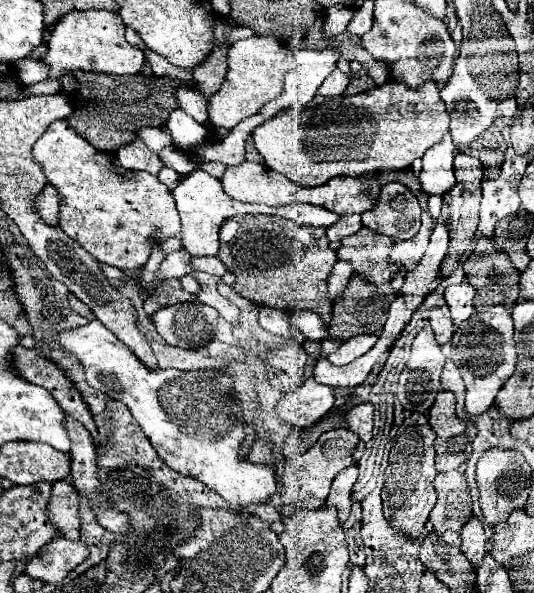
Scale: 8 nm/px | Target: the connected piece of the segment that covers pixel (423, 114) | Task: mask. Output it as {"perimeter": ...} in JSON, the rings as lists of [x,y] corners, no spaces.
{"perimeter":[[[388,81],[358,95],[330,97],[314,107],[292,107],[280,111],[272,119],[256,127],[252,137],[258,153],[264,157],[264,163],[270,169],[286,175],[300,187],[316,187],[339,175],[362,178],[368,172],[408,169],[414,159],[420,159],[432,145],[444,139],[444,135],[448,133],[448,125],[450,117],[446,113],[444,101],[440,99],[436,83],[428,81],[420,89],[408,89],[406,85]]]}

